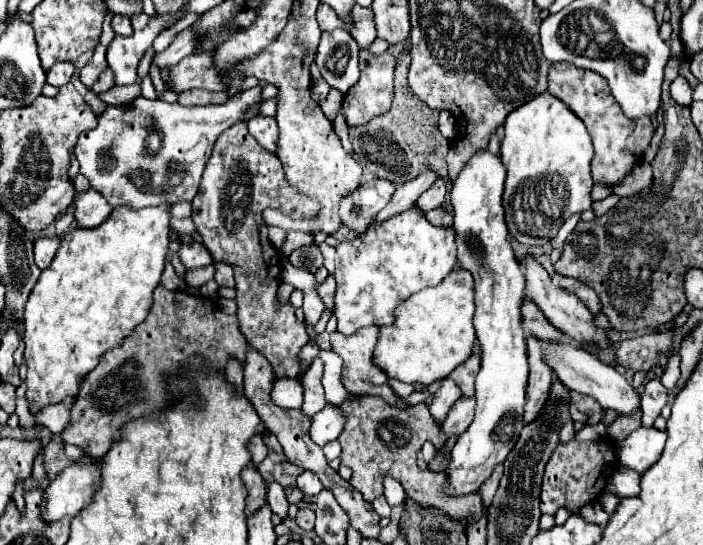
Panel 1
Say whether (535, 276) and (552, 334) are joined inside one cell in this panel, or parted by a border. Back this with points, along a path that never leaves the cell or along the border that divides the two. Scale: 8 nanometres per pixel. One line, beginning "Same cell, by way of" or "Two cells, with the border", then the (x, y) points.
Two cells, with the border (525, 298), (534, 301), (540, 308), (540, 311), (546, 316), (546, 319), (565, 336)

